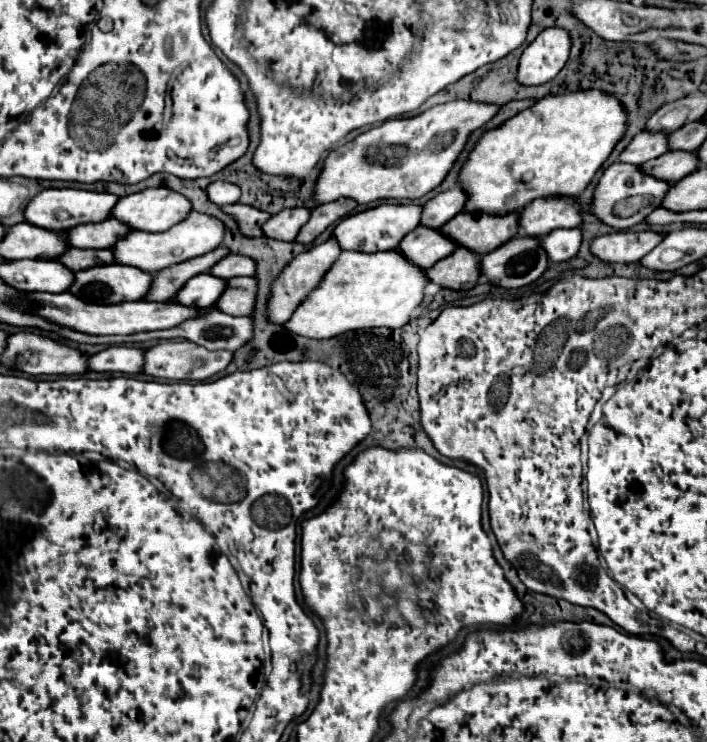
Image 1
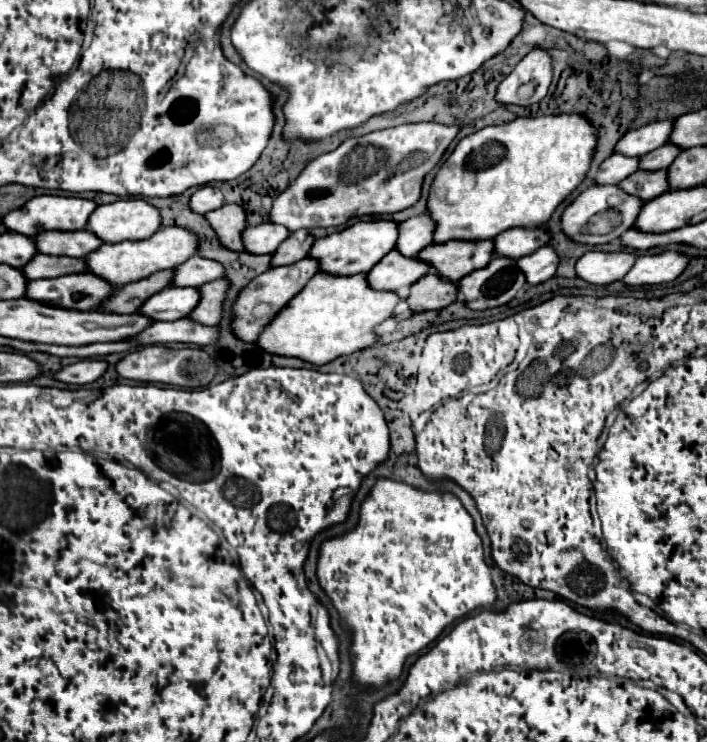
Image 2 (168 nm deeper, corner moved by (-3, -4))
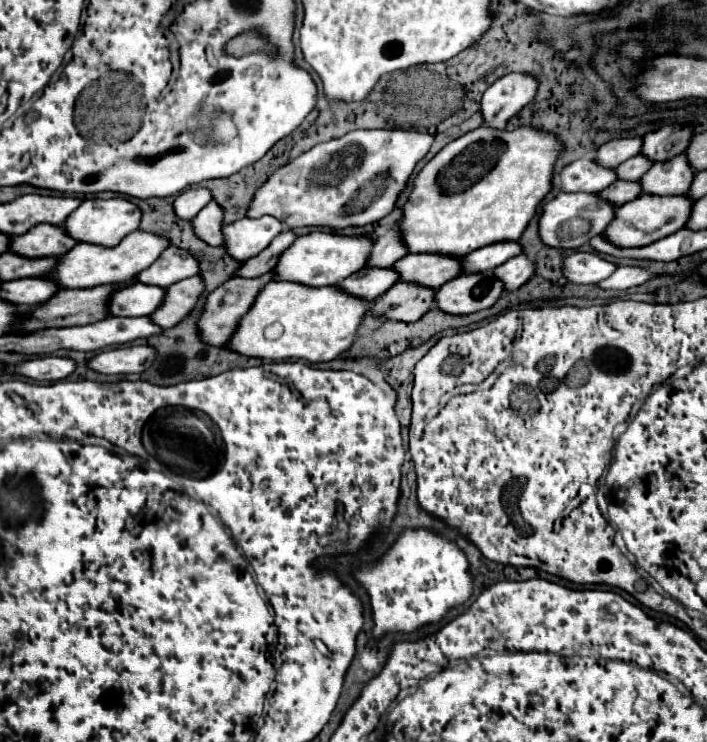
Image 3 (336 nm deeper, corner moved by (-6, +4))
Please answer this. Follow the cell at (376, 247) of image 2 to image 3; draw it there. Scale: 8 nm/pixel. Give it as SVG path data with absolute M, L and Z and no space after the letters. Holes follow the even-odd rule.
M315 230L307 236L299 236L291 248L287 248L275 266L279 280L301 282L309 286L329 286L337 284L339 280L351 276L353 272L361 270L367 264L367 256L371 254L373 240L369 236L345 236L335 232L321 232Z

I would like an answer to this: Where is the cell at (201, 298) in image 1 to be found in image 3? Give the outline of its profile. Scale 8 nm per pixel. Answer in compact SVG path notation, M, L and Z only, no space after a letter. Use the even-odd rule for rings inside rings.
M131 284L117 290L111 296L113 316L151 316L159 304L163 304L165 288L155 288L151 284Z

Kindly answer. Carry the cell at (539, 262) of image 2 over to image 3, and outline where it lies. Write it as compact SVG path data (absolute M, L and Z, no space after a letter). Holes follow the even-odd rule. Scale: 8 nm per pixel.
M519 254L519 256L513 256L511 260L507 260L505 264L497 266L495 276L499 280L503 280L505 290L515 290L515 288L523 286L531 276L535 276L535 266L531 264L531 260L527 260L527 256Z

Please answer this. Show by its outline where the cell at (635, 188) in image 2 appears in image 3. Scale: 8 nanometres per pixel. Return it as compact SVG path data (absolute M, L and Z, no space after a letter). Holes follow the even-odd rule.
M615 180L611 184L611 188L605 188L601 194L601 198L613 202L615 206L621 206L625 202L635 200L641 194L643 188L639 188L639 180L637 182L627 182L627 180Z

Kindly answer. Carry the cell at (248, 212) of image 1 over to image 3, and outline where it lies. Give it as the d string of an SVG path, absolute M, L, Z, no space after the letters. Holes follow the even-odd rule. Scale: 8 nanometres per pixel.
M211 200L193 220L195 234L211 246L223 246L223 208Z

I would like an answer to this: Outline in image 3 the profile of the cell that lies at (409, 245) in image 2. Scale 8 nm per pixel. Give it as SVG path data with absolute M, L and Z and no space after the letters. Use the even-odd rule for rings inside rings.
M393 226L383 236L377 238L369 254L367 266L389 268L395 264L395 260L401 260L405 254L407 254L407 248L403 248L403 240L399 240L399 226Z

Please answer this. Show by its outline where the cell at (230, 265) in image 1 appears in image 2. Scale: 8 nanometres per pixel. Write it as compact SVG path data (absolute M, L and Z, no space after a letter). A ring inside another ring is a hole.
M194 254L186 262L182 262L174 268L170 284L180 286L180 288L184 288L184 286L198 288L200 284L206 284L208 280L222 278L224 276L222 272L224 272L222 264L216 264L212 260L204 260L202 256Z

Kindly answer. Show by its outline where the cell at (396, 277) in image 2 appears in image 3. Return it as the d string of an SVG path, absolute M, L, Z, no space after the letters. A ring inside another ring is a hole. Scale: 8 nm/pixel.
M361 268L359 272L341 280L339 288L343 288L353 296L367 298L369 302L373 302L375 298L383 296L393 284L395 284L393 268Z

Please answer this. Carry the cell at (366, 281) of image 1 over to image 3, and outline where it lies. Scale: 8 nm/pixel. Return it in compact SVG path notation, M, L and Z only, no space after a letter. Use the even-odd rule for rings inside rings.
M271 282L257 296L227 344L239 354L255 358L329 362L353 346L367 310L367 300L347 296L339 286L311 288L299 282Z

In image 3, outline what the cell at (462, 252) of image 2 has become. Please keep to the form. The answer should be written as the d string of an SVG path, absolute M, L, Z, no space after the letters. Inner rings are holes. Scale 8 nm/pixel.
M407 254L401 260L397 260L393 268L401 274L401 280L421 284L421 286L429 286L429 288L437 290L439 286L443 286L445 282L453 280L455 276L459 276L463 272L463 256L451 258L451 256L427 256L427 254L415 256L415 254Z

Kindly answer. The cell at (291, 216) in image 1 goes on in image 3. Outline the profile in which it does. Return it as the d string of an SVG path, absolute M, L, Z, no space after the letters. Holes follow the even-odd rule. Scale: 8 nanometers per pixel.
M273 216L243 218L233 224L227 224L223 228L227 252L235 260L245 262L263 252L281 230L283 230L281 222L275 220Z

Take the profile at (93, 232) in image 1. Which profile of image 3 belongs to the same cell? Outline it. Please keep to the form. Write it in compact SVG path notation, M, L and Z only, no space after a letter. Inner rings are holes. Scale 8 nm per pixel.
M39 224L21 236L13 236L11 238L11 252L21 254L21 256L29 256L29 258L63 256L75 244L79 244L79 242L75 238L71 238L61 226Z

